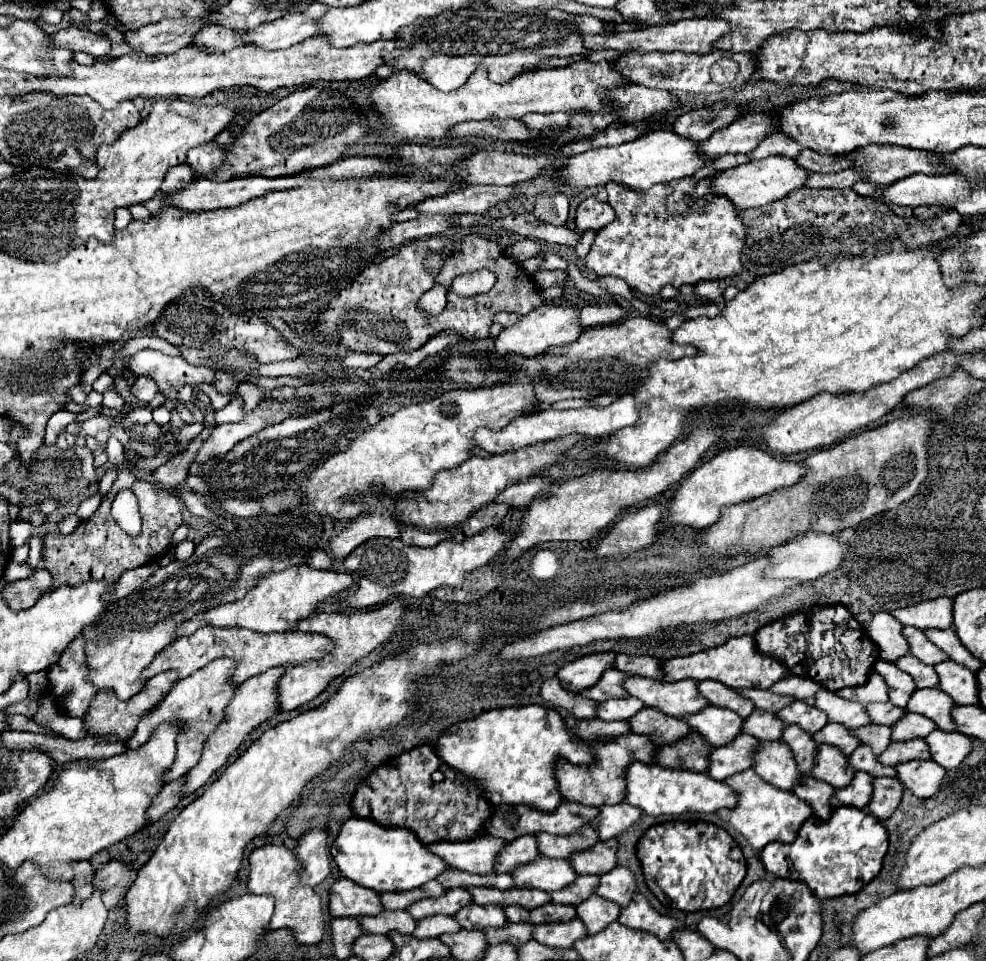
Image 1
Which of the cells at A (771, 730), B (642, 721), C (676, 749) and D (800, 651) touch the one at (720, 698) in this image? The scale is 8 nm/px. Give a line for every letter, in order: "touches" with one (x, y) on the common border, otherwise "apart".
A: touches (749, 714)
B: apart
C: apart
D: apart

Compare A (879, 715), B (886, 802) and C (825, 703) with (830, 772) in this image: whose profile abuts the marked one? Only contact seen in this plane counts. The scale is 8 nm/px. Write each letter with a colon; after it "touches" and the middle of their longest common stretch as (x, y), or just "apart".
A: apart
B: apart
C: apart

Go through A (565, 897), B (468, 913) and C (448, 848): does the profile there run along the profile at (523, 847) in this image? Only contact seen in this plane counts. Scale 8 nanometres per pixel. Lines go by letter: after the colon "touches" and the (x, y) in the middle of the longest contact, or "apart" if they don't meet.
A: apart
B: apart
C: touches (497, 855)

